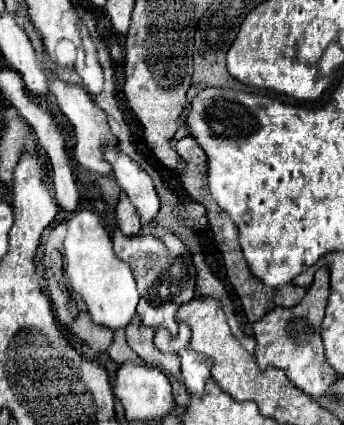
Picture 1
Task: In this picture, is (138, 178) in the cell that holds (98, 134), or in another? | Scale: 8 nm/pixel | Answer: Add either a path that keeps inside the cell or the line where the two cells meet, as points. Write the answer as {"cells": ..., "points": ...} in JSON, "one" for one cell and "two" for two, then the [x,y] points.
{"cells":"two","points":[[113,174],[112,166],[104,157],[103,150],[107,146],[118,145]]}

